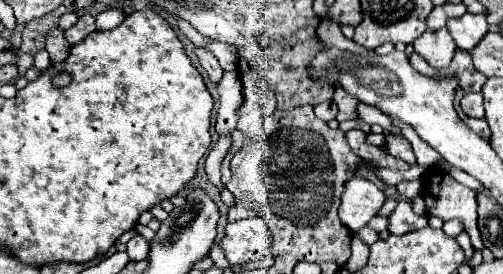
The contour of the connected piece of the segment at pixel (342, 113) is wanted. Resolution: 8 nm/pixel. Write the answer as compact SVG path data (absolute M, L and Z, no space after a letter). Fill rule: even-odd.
M336 84L334 90L336 90L334 92L334 102L338 104L338 116L336 116L336 120L342 122L342 120L348 120L348 118L356 118L356 106L358 106L356 98L350 92L346 94L346 90L340 84Z

